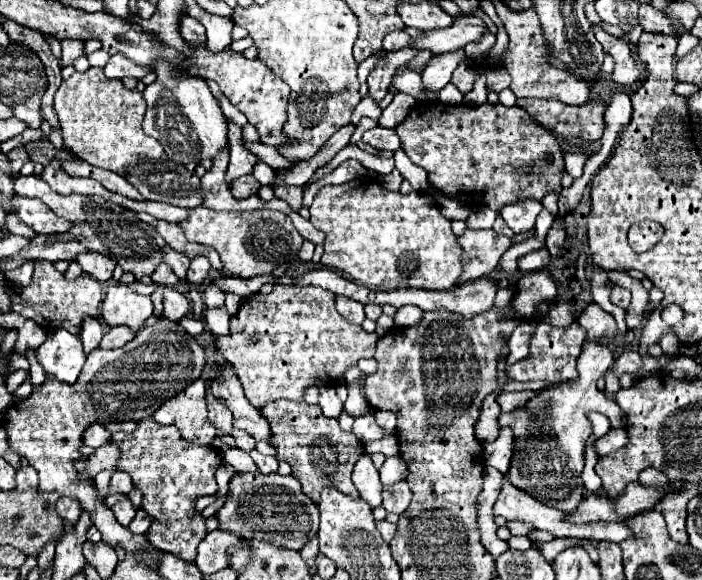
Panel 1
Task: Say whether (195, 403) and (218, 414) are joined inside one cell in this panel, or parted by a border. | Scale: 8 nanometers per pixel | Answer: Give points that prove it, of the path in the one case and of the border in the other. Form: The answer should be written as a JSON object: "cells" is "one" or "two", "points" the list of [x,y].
{"cells":"two","points":[[209,384],[206,389],[205,400],[207,401],[209,420],[213,423],[213,426],[216,428],[216,430]]}

